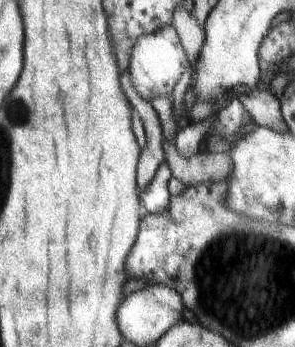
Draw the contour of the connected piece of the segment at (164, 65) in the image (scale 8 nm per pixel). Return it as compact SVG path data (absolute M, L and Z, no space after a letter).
M172 25L165 30L160 30L158 33L143 36L133 49L131 74L134 85L136 85L146 101L151 102L158 99L158 97L172 99L176 85L180 83L186 69L191 65L182 38L177 27Z

